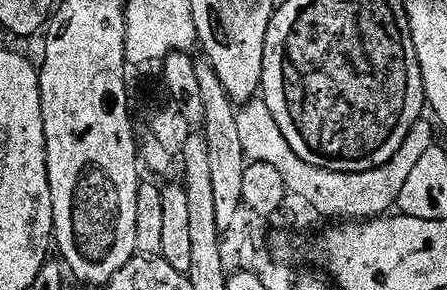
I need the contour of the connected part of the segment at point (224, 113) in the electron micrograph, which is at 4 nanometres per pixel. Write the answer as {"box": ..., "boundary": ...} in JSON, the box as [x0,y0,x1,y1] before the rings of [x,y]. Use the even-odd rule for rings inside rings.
{"box":[195,60,249,231],"boundary":[[[196,60],[195,70],[201,87],[201,100],[205,103],[205,119],[201,126],[201,136],[205,139],[205,147],[209,147],[214,213],[217,214],[217,227],[224,231],[231,224],[232,218],[235,218],[237,211],[244,208],[242,183],[249,162],[244,148],[241,147],[235,102],[227,94],[225,87],[221,87],[221,79],[217,79],[213,67],[206,60]]]}

